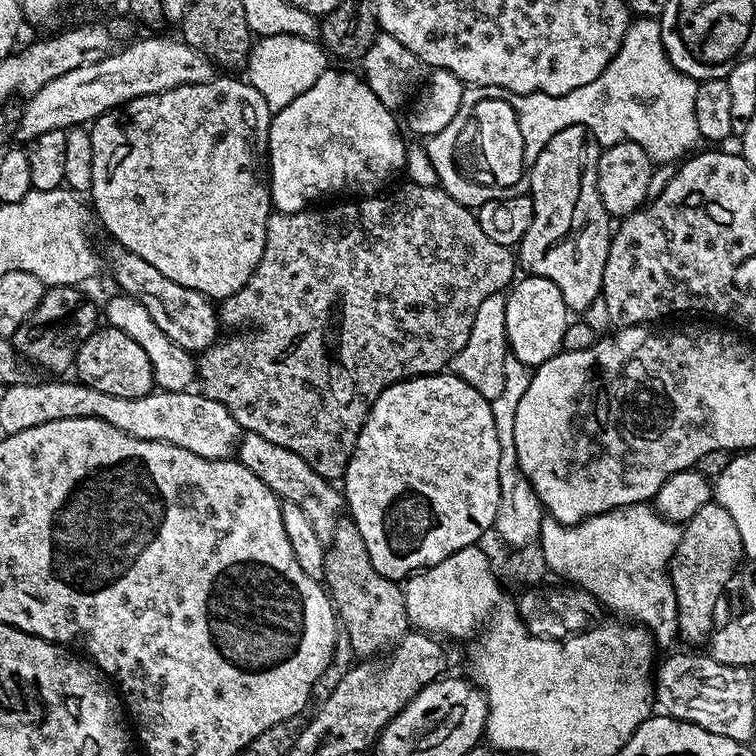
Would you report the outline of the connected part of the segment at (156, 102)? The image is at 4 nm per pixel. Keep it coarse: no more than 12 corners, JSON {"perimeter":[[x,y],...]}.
{"perimeter":[[220,75],[90,128],[97,218],[213,302],[274,211],[274,113]]}

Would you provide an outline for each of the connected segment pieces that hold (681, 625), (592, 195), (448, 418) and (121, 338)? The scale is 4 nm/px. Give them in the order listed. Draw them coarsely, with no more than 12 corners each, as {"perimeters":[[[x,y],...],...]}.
{"perimeters":[[[709,502],[681,530],[671,576],[679,639],[714,631],[716,599],[745,559]],[[586,126],[558,130],[526,176],[518,264],[569,313],[601,299],[610,217]],[[391,384],[342,477],[397,582],[481,543],[498,506],[489,400]],[[97,327],[76,352],[79,383],[118,398],[154,388],[146,350]]]}

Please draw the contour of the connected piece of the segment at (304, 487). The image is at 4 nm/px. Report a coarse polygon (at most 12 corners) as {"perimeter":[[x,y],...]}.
{"perimeter":[[244,432],[242,466],[331,544],[342,496],[298,454]]}

